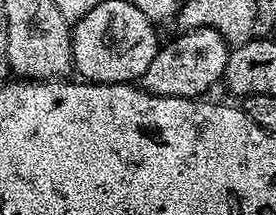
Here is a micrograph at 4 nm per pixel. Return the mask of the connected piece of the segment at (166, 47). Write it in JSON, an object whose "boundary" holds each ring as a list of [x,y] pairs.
{"boundary":[[[192,28],[177,33],[171,44],[163,43],[148,70],[144,70],[140,86],[145,92],[172,98],[202,98],[217,80],[226,75],[226,64],[232,51],[226,40],[211,28]]]}

